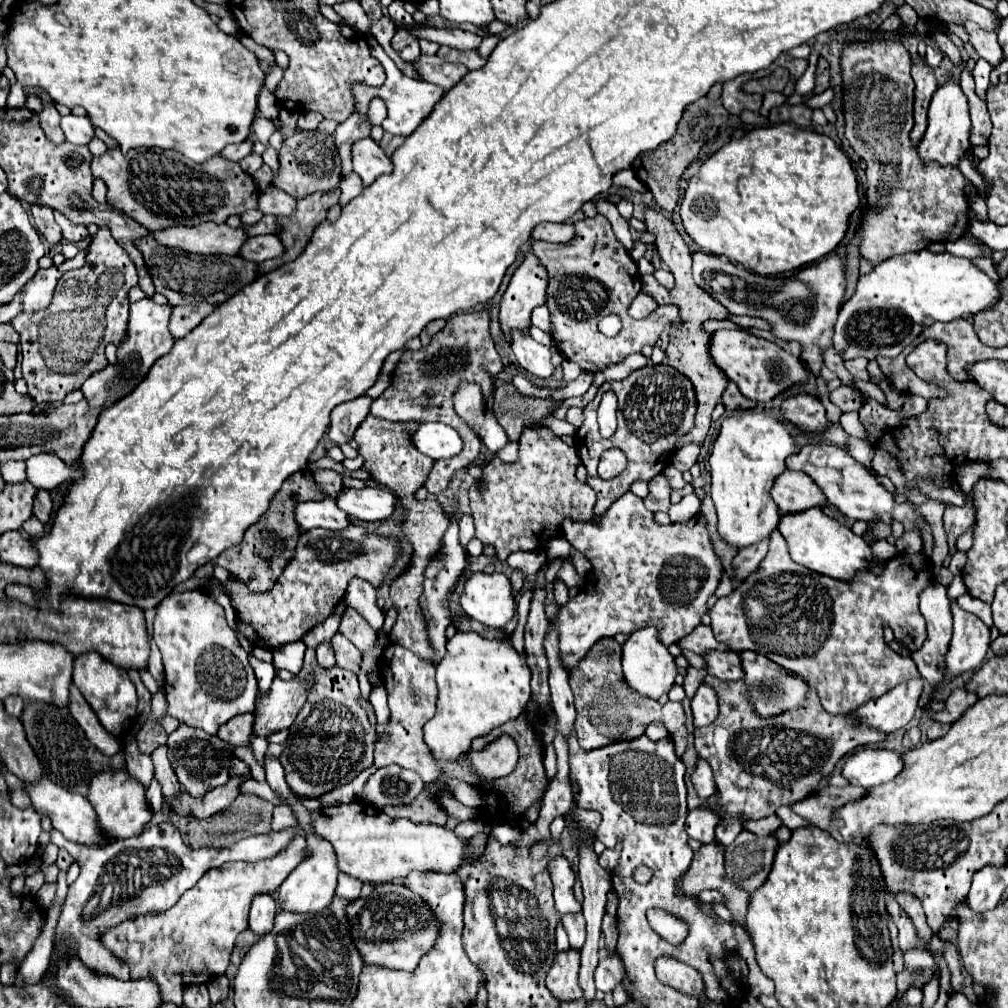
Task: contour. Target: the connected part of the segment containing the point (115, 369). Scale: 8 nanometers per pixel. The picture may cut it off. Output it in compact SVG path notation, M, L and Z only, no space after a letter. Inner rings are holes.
M143 298L143 300L131 304L127 338L117 350L117 364L115 366L107 366L105 370L91 374L85 380L85 384L81 386L81 390L83 390L85 398L89 400L89 404L103 406L103 408L115 404L117 398L127 396L145 378L145 374L155 364L155 360L165 356L173 348L175 338L169 332L171 312L173 312L171 304L163 304L161 306L161 304L155 304L151 298Z

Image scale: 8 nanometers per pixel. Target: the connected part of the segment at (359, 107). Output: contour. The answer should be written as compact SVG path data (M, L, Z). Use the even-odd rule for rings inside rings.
M367 38L367 40L369 40L369 46L371 46L373 56L379 58L381 64L383 64L383 68L387 70L387 80L385 80L383 86L367 86L363 82L355 82L353 88L351 88L351 94L355 98L355 110L361 112L361 114L367 114L371 100L373 98L381 98L387 104L387 120L383 120L383 130L389 132L389 134L409 136L421 124L421 120L429 116L429 112L433 110L435 102L439 102L439 98L445 94L445 90L439 88L439 86L435 86L435 84L429 84L429 82L423 82L423 80L415 80L415 78L405 76L395 66L395 62L383 52L383 48L377 44L377 40L373 40L373 38Z

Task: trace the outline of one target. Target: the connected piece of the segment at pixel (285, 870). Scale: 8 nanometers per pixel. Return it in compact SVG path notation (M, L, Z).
M299 832L287 850L269 860L225 862L219 868L211 868L179 898L173 908L163 912L155 910L133 920L125 920L101 934L101 942L109 952L129 966L133 980L153 980L159 986L165 1002L181 1006L185 986L225 974L235 938L247 928L253 896L279 888L289 872L301 862L303 850L305 836Z

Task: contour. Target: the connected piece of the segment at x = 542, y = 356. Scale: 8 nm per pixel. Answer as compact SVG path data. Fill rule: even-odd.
M513 332L513 342L511 348L517 356L517 362L521 368L531 372L537 378L549 378L553 374L553 364L551 364L551 348L535 342L531 334L525 332Z

